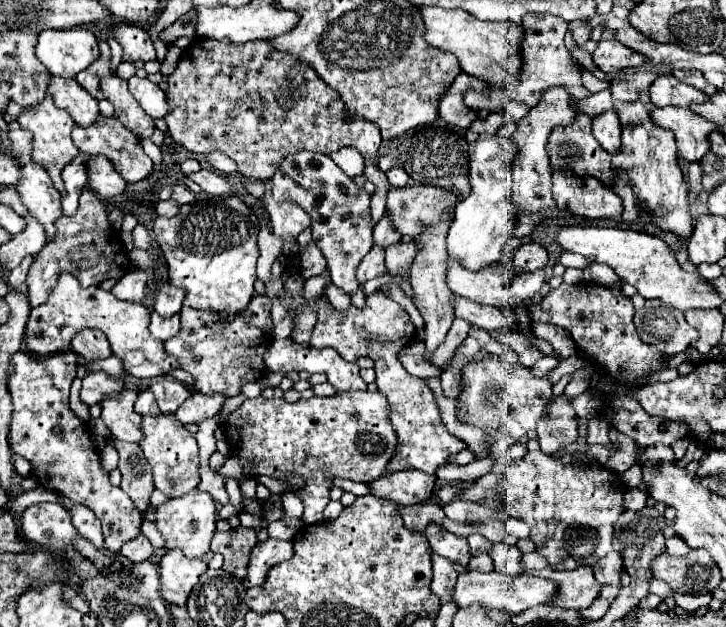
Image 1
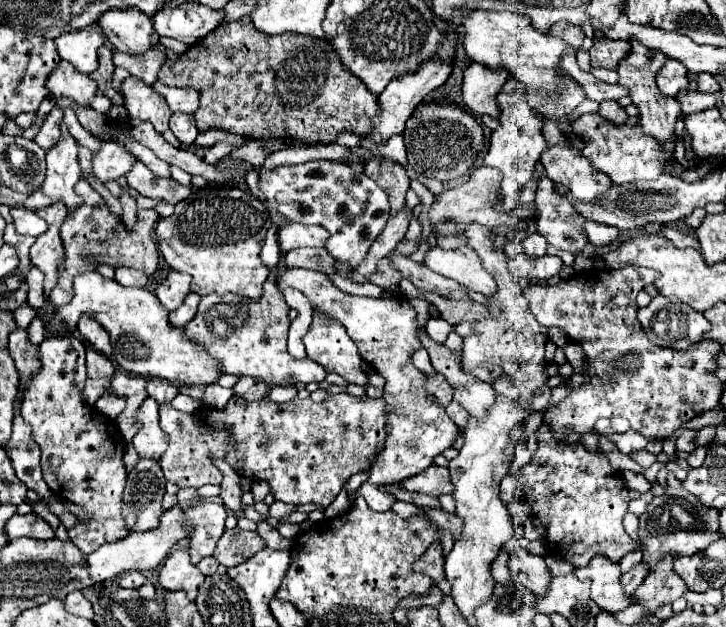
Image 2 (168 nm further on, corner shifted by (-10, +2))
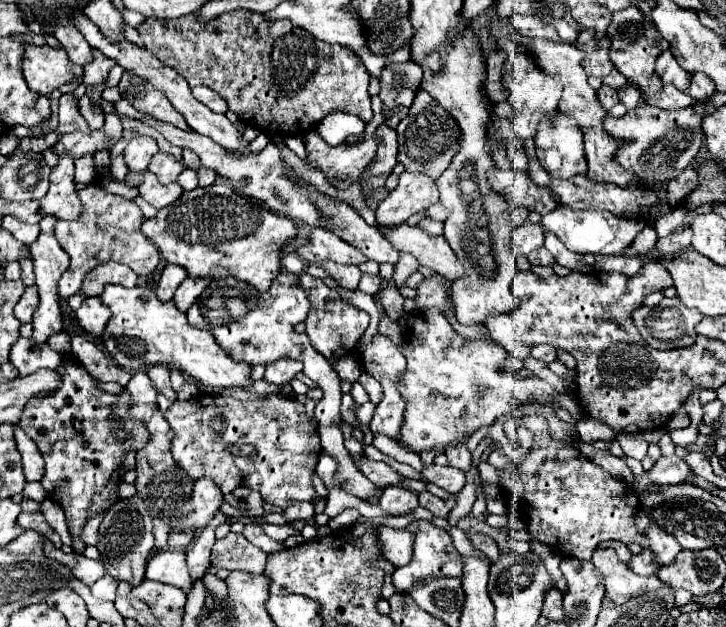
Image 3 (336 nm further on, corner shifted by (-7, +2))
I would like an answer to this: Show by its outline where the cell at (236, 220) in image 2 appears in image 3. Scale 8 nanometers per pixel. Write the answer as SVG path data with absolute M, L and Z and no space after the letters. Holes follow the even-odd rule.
M209 185L197 187L189 193L183 193L175 203L157 211L155 219L143 223L143 233L159 247L161 255L175 265L183 265L189 277L211 277L223 279L227 275L237 277L239 281L251 283L257 291L267 291L273 279L281 271L281 249L287 241L297 237L297 225L283 215L275 215L247 197L237 195L229 185Z

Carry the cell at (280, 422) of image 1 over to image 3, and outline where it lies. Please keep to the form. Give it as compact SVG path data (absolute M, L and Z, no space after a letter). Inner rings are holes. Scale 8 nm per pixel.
M159 395L159 409L175 431L171 445L173 459L181 469L185 469L191 479L197 481L201 477L211 477L223 493L231 493L235 487L243 485L259 491L265 503L279 505L281 509L287 509L295 501L313 503L315 487L311 483L311 477L321 455L319 433L307 419L303 403L299 403L297 399L271 395L263 401L239 401L225 395L197 395L187 401L167 401L163 395Z

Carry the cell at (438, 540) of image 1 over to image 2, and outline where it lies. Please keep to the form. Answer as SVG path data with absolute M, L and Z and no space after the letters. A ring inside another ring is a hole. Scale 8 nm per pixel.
M426 509L426 515L442 529L442 531L448 531L452 537L454 537L454 541L458 541L458 537L460 537L460 529L462 529L462 519L458 517L458 515L450 515L450 513L446 513L446 511L442 511L442 509Z

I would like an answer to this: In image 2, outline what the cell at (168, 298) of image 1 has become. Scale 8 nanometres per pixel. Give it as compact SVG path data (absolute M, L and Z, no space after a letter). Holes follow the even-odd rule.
M170 271L164 283L154 293L160 299L160 303L168 311L172 311L172 309L178 309L178 305L182 305L182 301L186 299L186 293L190 293L190 281L192 281L190 275Z

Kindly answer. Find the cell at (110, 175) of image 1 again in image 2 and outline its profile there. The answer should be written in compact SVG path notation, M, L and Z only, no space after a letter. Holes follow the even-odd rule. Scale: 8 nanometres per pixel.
M134 163L130 173L124 175L126 183L130 189L138 191L144 197L152 197L152 199L164 199L168 203L178 203L186 197L190 197L190 187L180 185L174 179L162 179L158 175L154 175L148 167L144 167L142 163Z

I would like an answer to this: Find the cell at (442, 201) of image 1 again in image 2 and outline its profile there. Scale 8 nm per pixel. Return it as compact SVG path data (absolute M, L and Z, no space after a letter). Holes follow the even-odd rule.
M478 167L460 185L452 187L452 189L446 189L444 193L438 193L434 203L432 203L432 207L428 209L428 223L434 227L436 237L462 235L470 223L480 223L484 227L496 227L496 225L510 225L510 223L514 223L518 219L536 215L536 207L534 205L526 205L526 207L520 205L510 215L502 213L498 209L498 199L494 199L496 197L496 183L498 183L498 179L500 179L500 173L496 169Z

